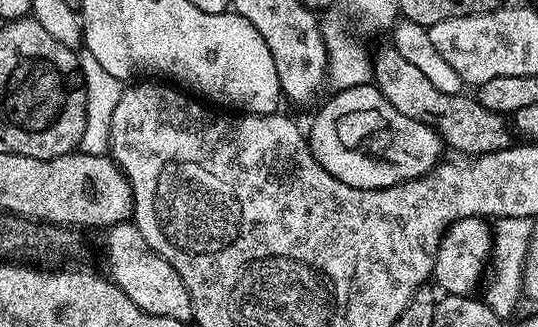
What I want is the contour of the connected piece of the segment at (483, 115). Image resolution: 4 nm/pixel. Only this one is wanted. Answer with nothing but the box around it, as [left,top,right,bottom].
[370,44,506,156]

